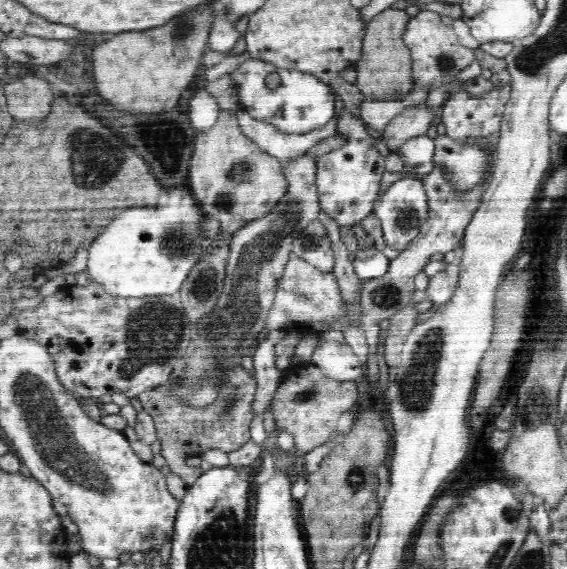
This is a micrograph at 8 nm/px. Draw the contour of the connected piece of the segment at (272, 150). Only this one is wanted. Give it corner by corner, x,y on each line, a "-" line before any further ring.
339,95
334,97
334,117
324,127
314,128
308,133
282,133
274,125
253,118
248,112
239,110
239,125
244,134
252,138
262,151
278,158
283,166
306,153
320,140
326,139
338,131
339,115
343,112
343,101

